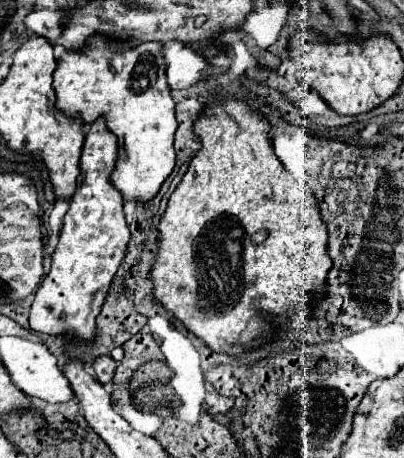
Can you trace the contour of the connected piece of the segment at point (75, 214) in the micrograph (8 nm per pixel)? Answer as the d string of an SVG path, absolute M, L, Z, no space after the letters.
M97 119L87 127L77 191L71 197L69 211L65 213L59 243L51 255L51 269L43 277L31 305L29 327L33 331L77 337L81 341L93 339L97 313L101 313L111 279L115 277L129 243L129 227L123 217L123 199L109 181L115 159L117 137L113 137L103 121Z

